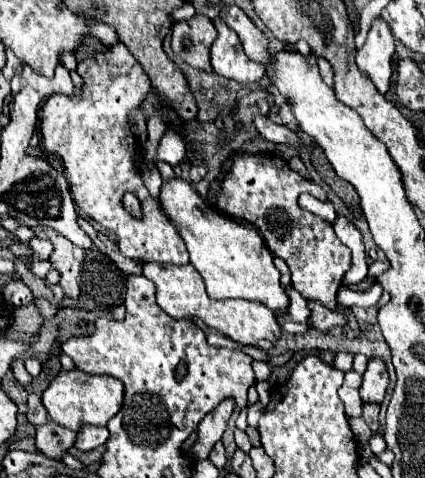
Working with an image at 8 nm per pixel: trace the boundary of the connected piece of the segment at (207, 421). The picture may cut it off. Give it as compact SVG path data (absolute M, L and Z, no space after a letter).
M223 401L219 403L219 407L215 407L215 411L207 413L201 419L199 429L197 429L199 437L191 447L191 455L195 461L203 461L209 457L213 445L221 439L231 413L233 413L233 401Z

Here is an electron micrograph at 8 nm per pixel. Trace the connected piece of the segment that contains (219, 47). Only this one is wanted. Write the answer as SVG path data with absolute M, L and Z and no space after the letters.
M215 17L213 23L219 31L219 37L211 45L213 71L237 83L245 83L245 85L259 83L265 75L265 67L261 63L247 59L235 31L227 29L227 25L219 17Z

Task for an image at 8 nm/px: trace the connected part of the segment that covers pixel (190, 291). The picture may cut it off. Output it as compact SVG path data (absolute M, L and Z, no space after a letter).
M145 263L143 275L151 279L157 285L157 305L173 319L191 319L197 317L205 325L217 329L231 341L239 345L257 345L261 339L277 341L281 337L281 327L277 323L277 317L263 307L263 303L257 301L245 301L245 299L227 299L227 301L213 301L207 291L201 275L197 269L187 265L163 265L163 263Z

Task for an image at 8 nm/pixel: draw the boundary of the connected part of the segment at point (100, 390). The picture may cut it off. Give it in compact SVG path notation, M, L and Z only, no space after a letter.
M61 371L43 393L43 405L49 419L71 431L79 431L81 425L107 425L107 421L121 409L123 383L109 375L89 375L83 371Z

